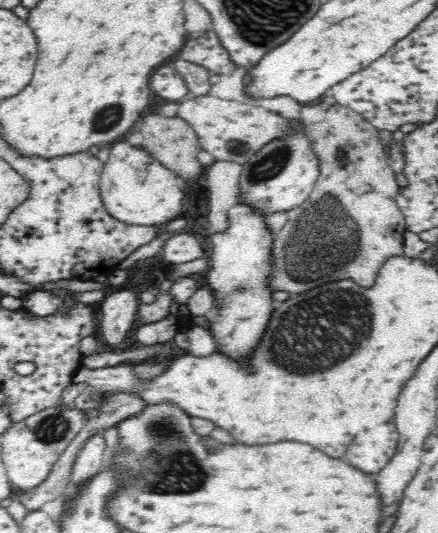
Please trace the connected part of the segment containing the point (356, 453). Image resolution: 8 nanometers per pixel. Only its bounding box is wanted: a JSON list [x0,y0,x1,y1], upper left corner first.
[347,422,397,472]

